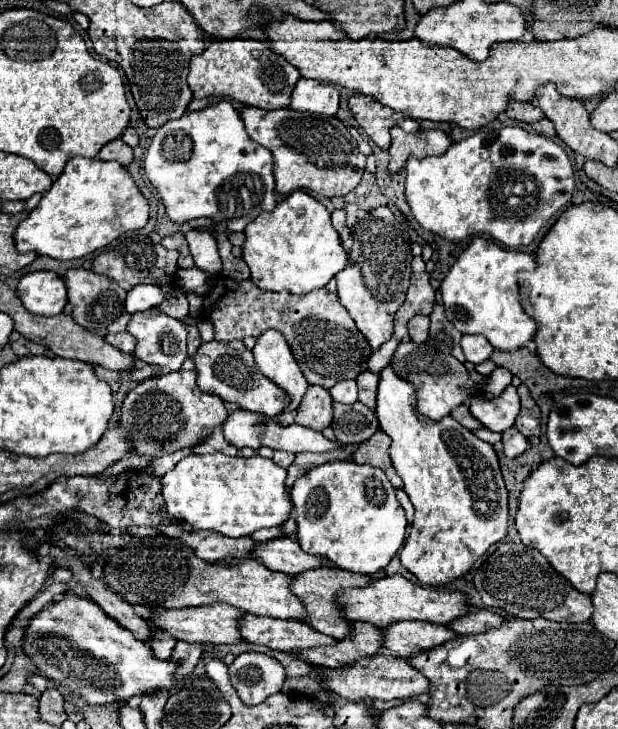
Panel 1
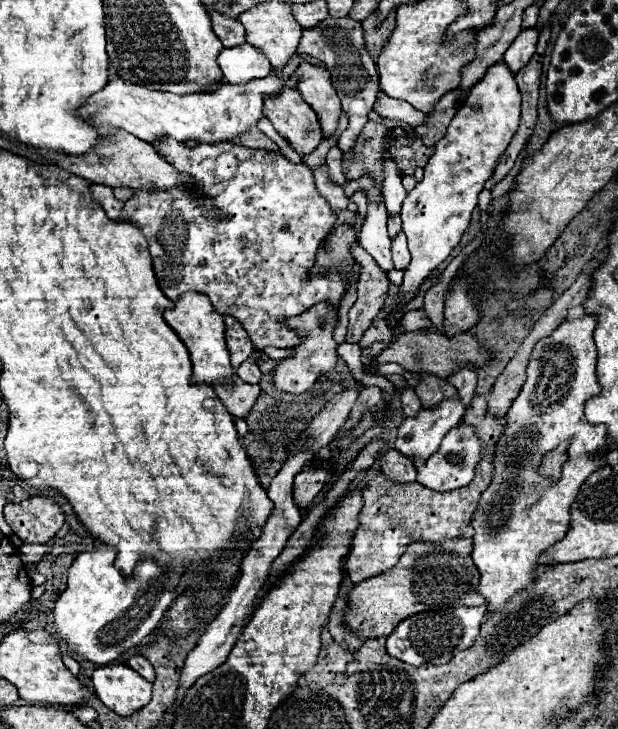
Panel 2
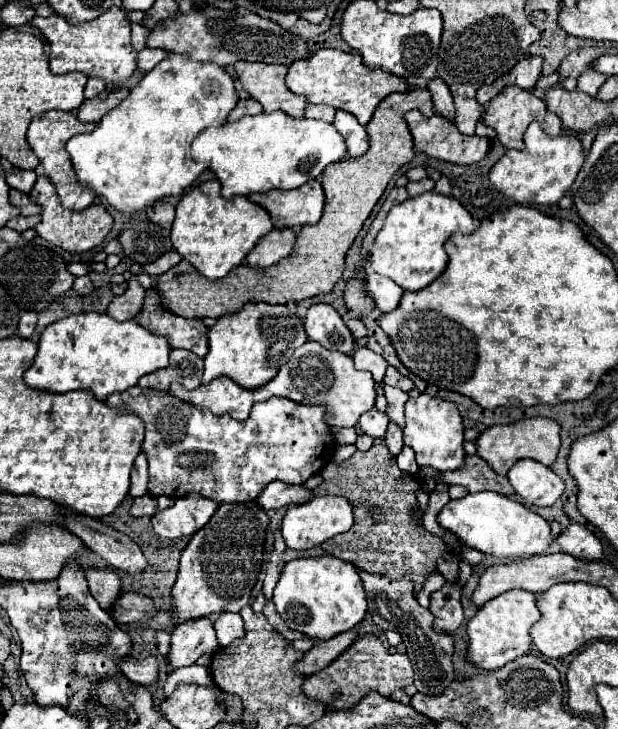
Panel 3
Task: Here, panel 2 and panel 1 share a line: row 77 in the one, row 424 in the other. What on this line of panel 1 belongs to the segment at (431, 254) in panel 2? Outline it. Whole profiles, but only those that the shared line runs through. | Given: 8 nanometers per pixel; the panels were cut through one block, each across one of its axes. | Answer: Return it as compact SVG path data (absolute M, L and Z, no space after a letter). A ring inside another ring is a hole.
M510 384L498 398L488 400L486 396L472 396L470 412L480 420L488 430L504 432L514 426L514 420L520 412L520 398L516 388Z

